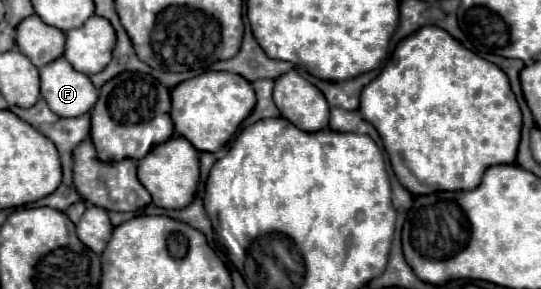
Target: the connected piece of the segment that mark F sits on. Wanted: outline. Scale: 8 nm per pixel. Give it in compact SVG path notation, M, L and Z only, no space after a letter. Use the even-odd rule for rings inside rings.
M61 56L41 68L41 96L57 116L81 116L93 108L99 92L87 74L73 70L73 66L69 66L69 62Z

